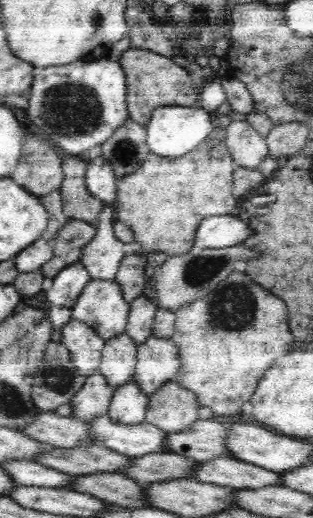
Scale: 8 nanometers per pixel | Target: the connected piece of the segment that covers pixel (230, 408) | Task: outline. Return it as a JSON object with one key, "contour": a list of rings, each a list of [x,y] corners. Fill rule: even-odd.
{"contour":[[[237,271],[222,280],[207,296],[181,305],[174,313],[176,319],[171,337],[178,349],[180,368],[173,382],[193,391],[200,406],[208,406],[216,418],[240,414],[265,370],[292,350],[296,342],[288,325],[288,308],[284,300]]]}

